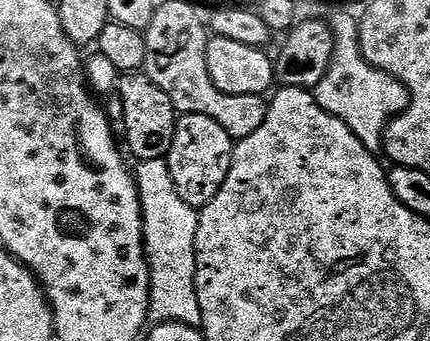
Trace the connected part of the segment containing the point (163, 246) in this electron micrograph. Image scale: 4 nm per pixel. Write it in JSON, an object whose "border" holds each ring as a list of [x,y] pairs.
{"border":[[[143,159],[136,167],[138,196],[142,199],[142,238],[146,245],[146,261],[150,265],[150,315],[158,323],[197,324],[198,310],[198,254],[194,252],[194,242],[198,232],[199,212],[182,200],[172,179],[165,159]]]}

